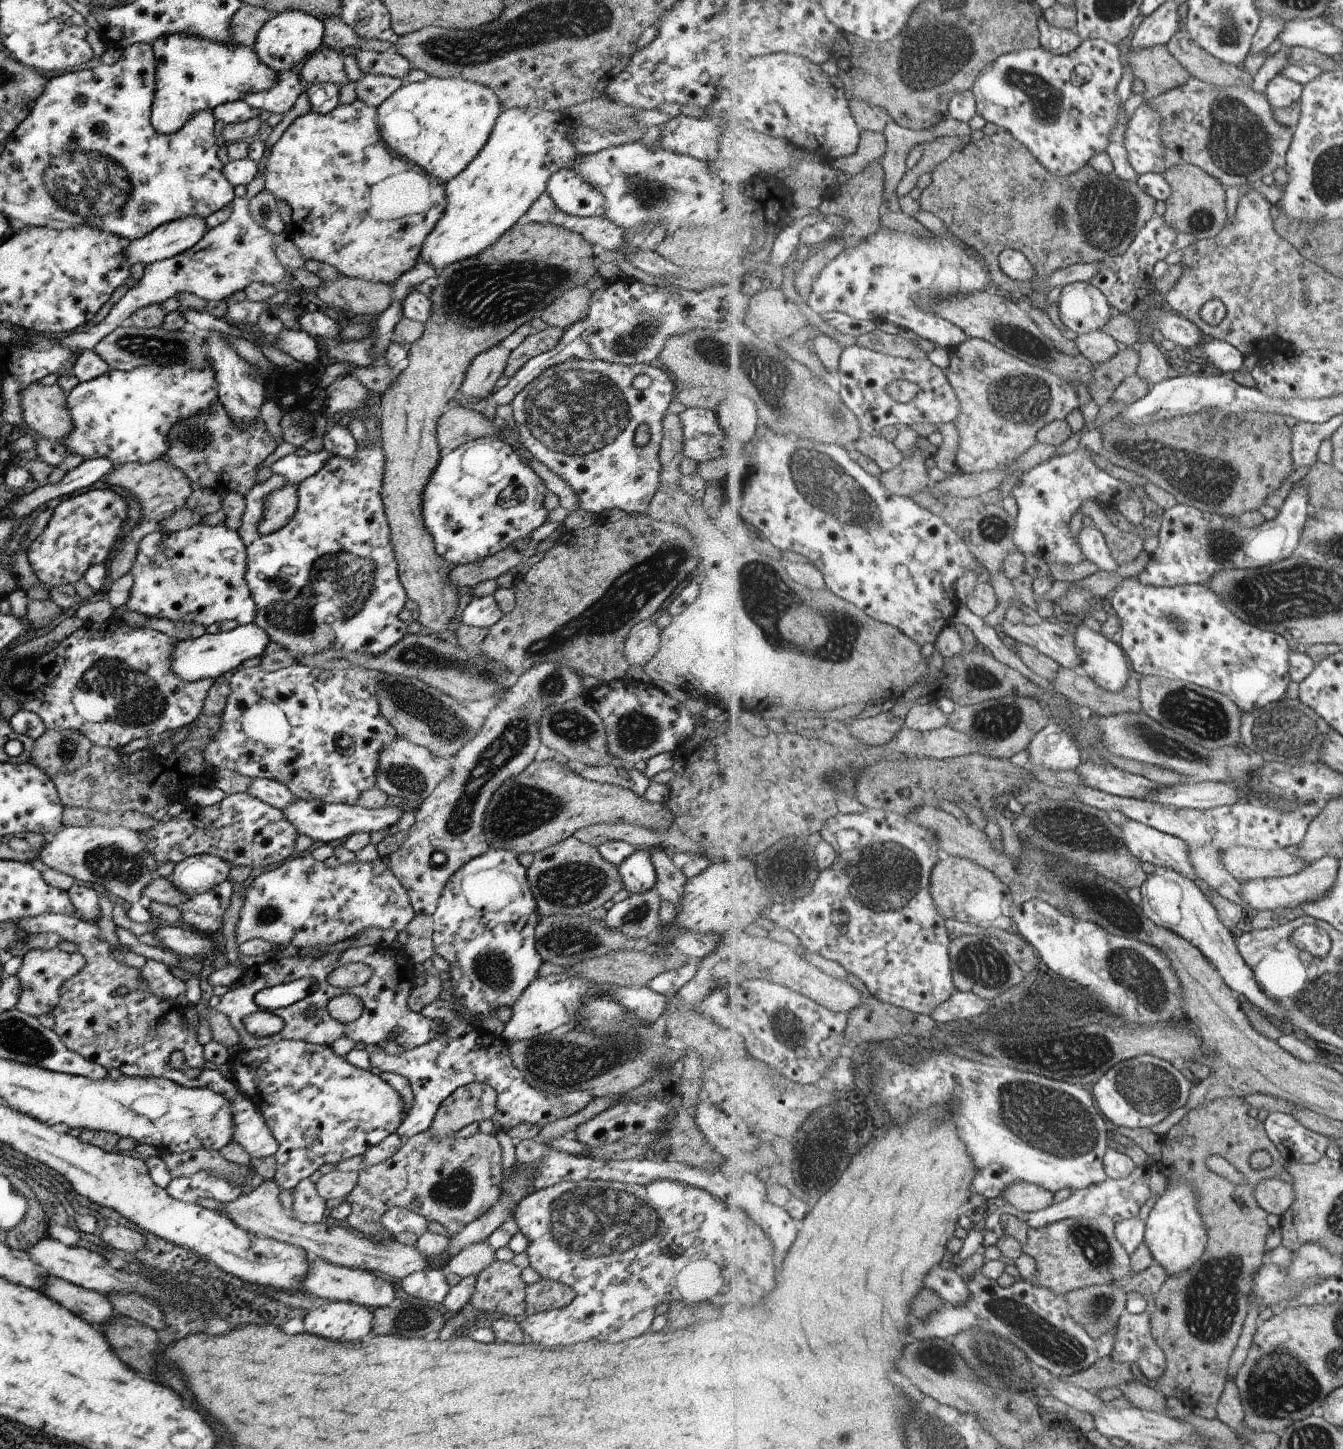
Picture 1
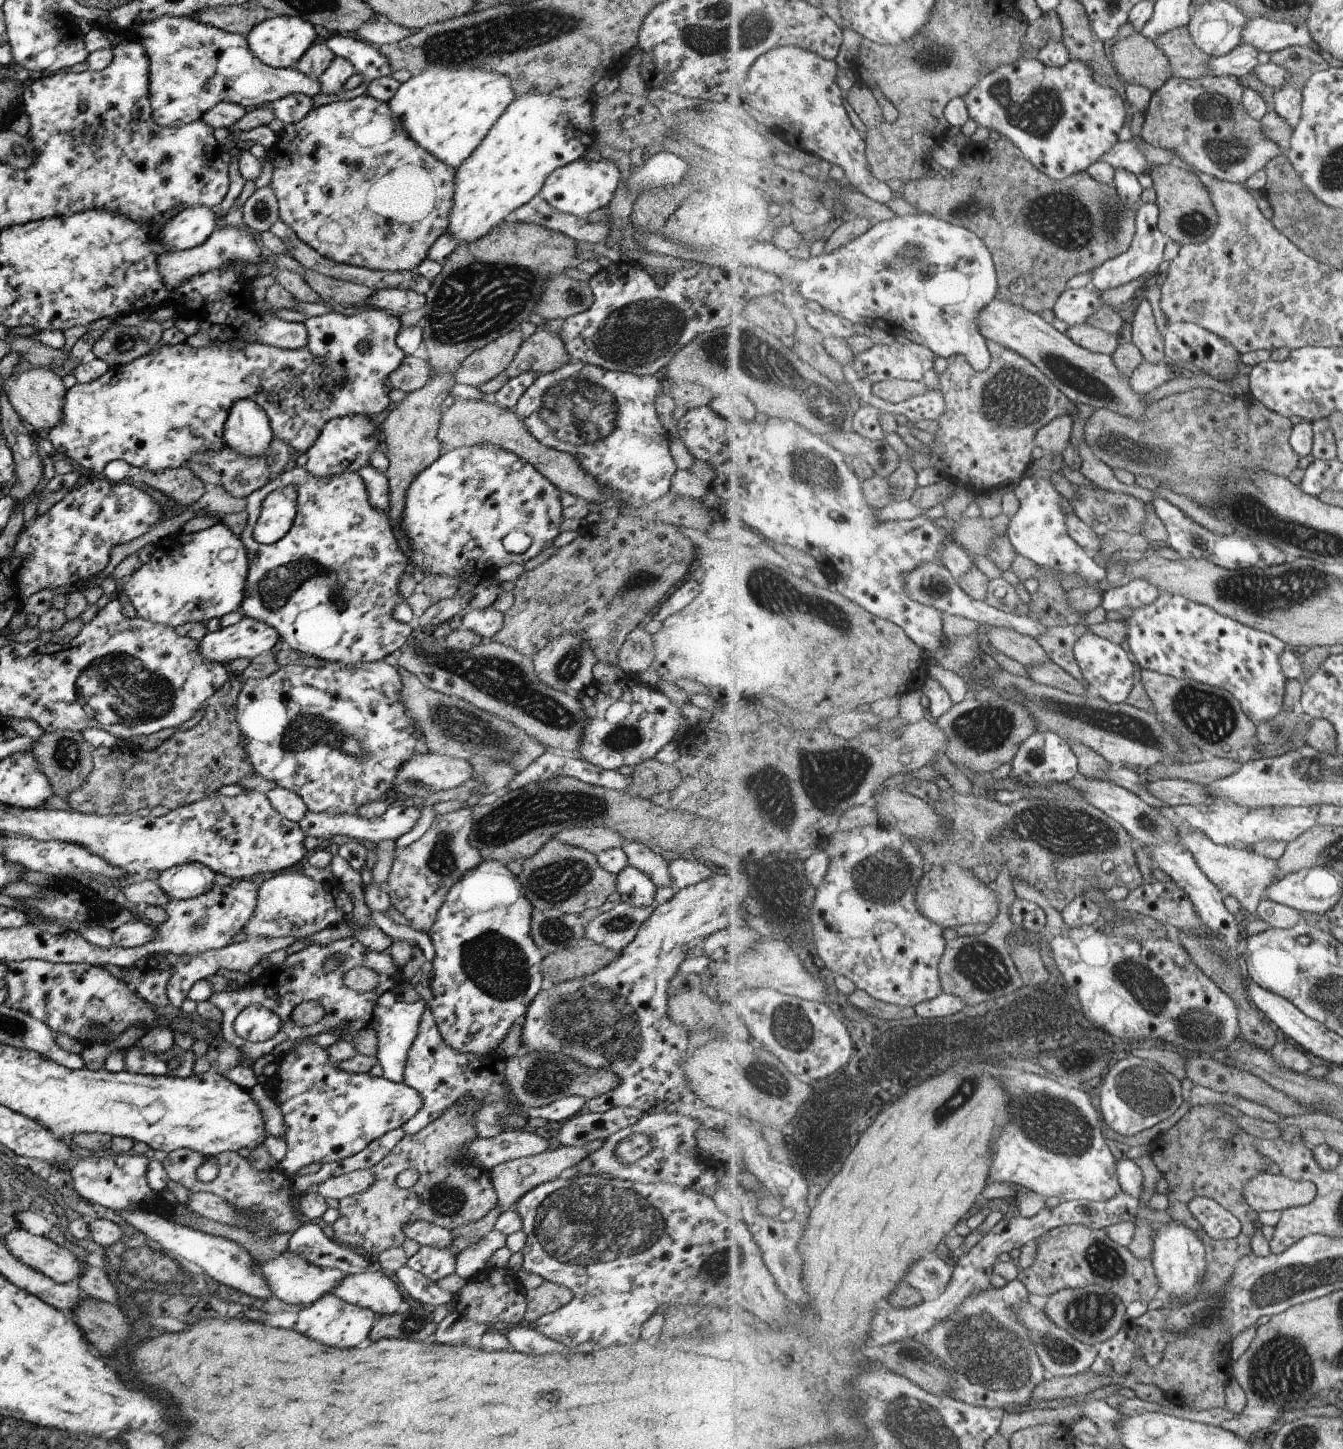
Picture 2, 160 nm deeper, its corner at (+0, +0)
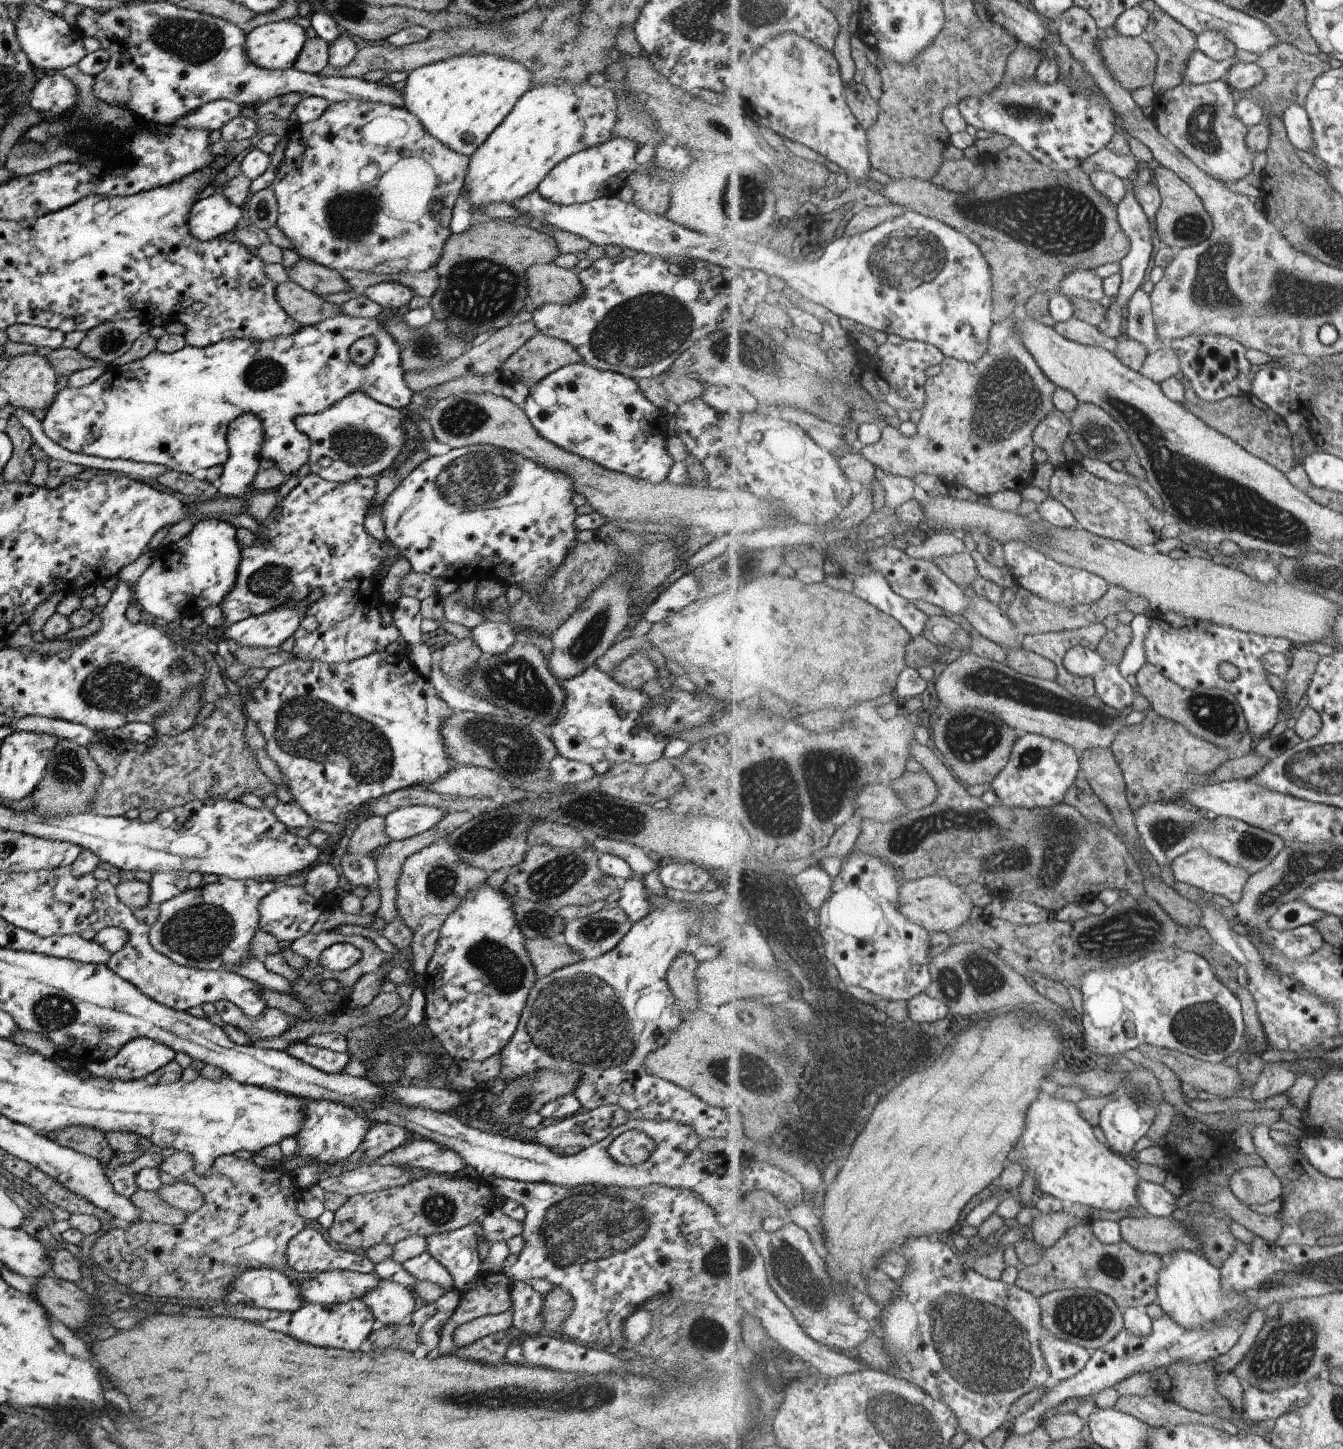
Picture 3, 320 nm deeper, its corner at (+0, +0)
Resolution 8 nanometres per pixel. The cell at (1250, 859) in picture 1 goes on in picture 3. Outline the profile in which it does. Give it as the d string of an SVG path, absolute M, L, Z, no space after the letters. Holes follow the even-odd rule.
M1191 849L1170 864L1175 880L1202 889L1207 894L1224 895L1231 903L1241 900L1249 873L1245 869L1212 857L1204 849Z

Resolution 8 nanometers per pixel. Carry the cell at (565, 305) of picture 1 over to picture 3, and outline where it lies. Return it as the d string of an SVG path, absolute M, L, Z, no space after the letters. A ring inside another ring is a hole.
M553 262L532 264L525 269L526 296L533 307L543 303L564 305L578 299L582 284L573 269L557 266Z

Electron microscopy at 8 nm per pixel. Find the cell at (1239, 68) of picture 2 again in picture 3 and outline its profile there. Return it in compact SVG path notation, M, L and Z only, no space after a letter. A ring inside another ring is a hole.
M1197 46L1187 60L1183 83L1202 85L1225 79L1237 61L1239 60L1236 57L1226 61L1214 61Z

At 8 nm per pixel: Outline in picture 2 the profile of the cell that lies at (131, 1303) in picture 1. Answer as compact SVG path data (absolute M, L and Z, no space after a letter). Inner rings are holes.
M84 1266L77 1286L85 1296L121 1308L117 1289L112 1286L103 1268Z

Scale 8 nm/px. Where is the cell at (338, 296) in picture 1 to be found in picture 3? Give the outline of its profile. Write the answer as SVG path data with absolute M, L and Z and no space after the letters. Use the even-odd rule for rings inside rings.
M299 259L290 268L284 269L287 280L319 296L335 294L351 288L339 271L307 259Z

